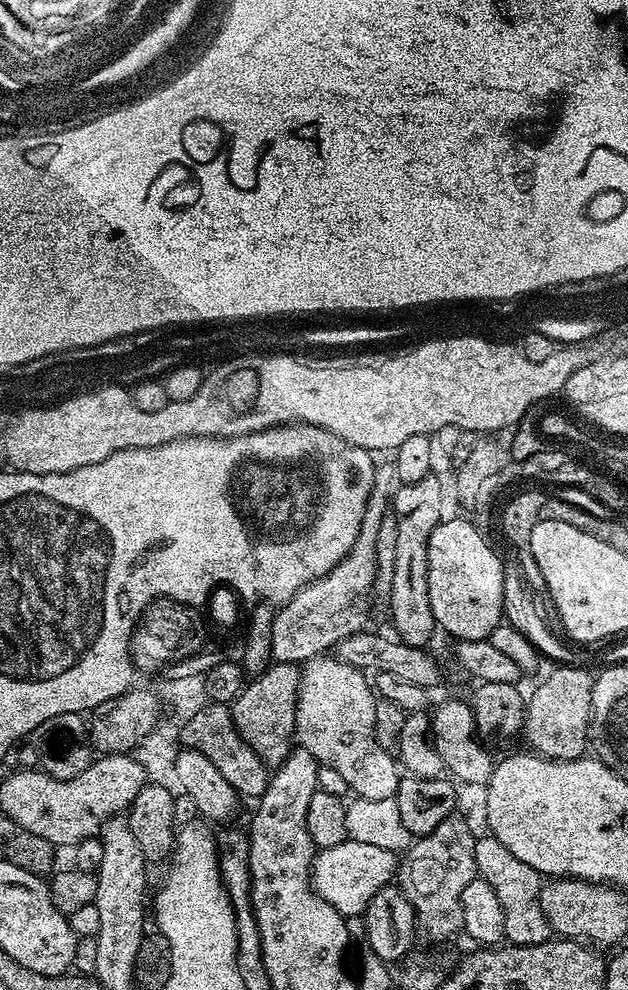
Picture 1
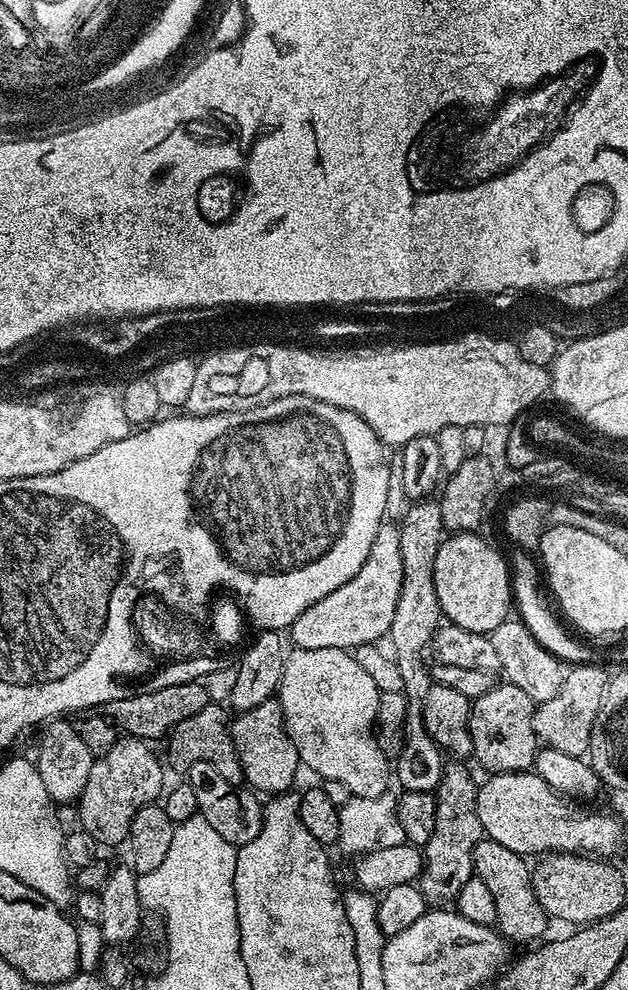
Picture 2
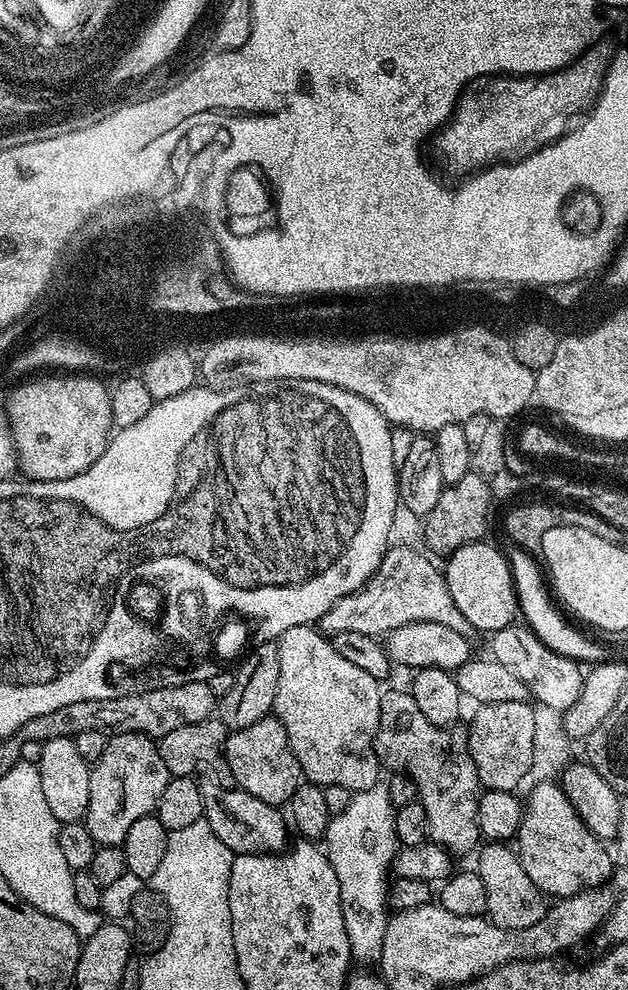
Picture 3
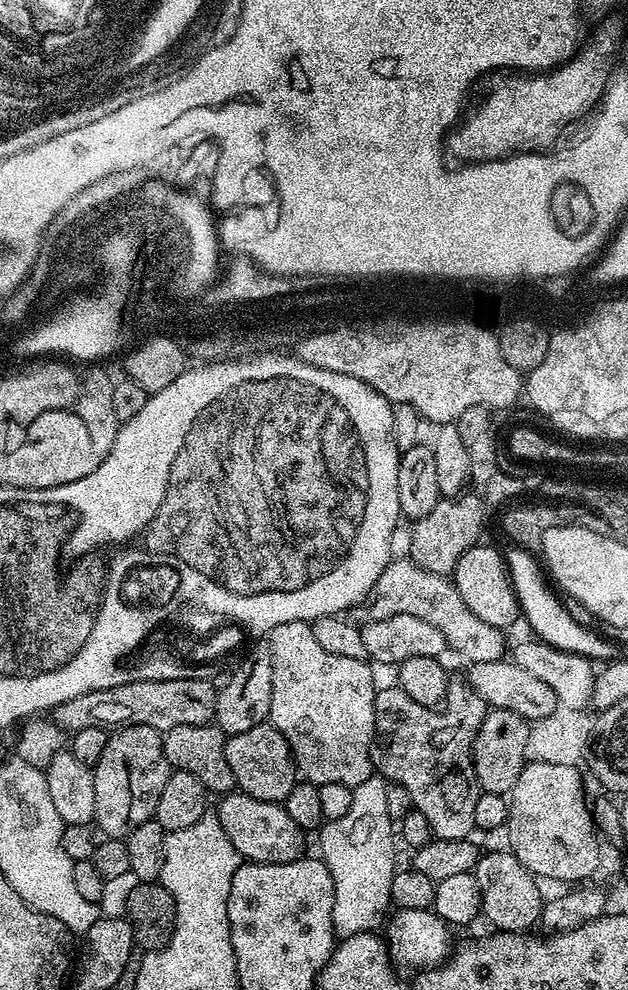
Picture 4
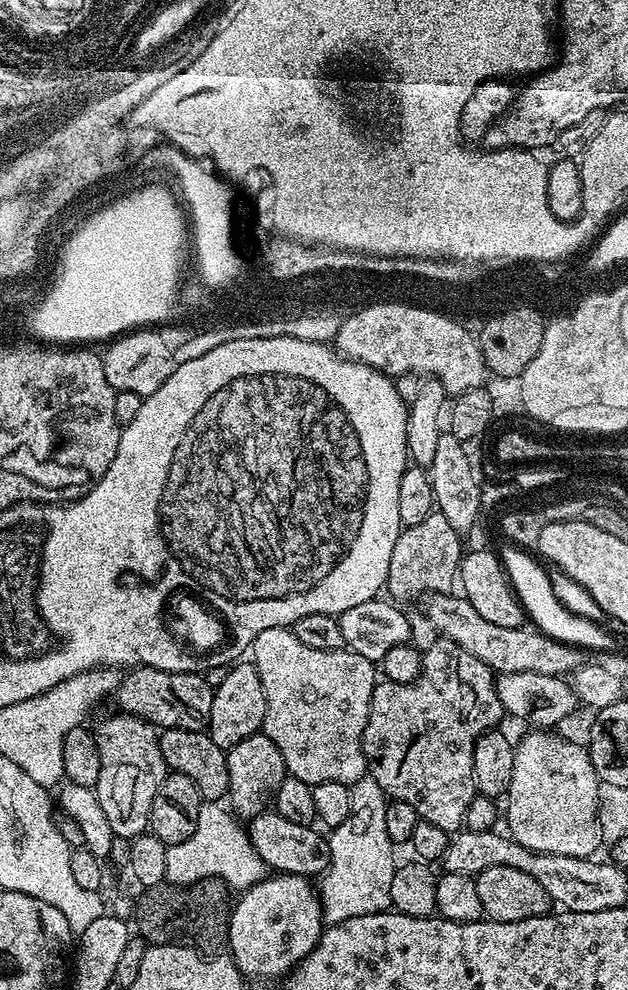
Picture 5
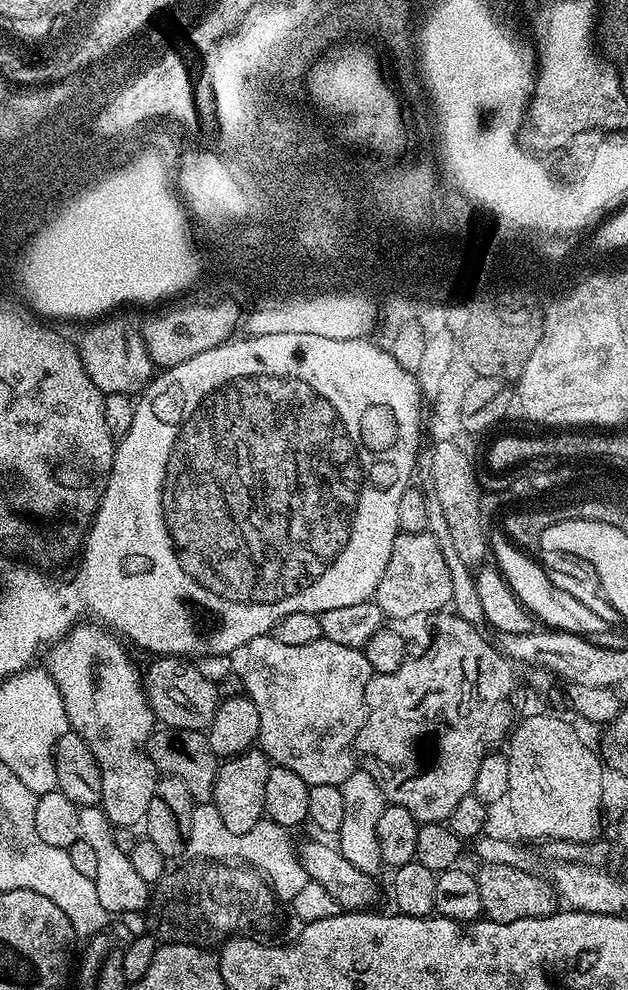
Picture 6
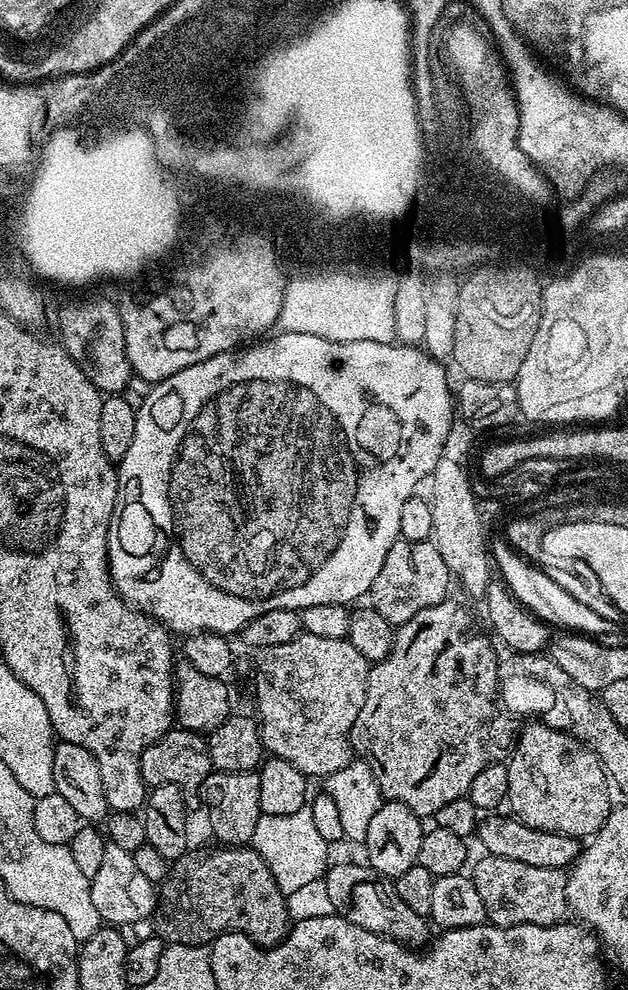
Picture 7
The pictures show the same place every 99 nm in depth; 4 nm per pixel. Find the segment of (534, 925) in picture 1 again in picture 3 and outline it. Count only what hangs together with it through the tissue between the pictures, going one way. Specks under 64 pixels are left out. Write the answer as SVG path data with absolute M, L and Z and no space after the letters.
M504 842L485 843L479 849L480 861L474 864L474 868L480 873L482 886L486 886L487 919L499 928L522 930L526 926L534 926L534 922L543 918L546 896L538 886L534 886L534 882L530 882L530 874L526 874L519 855L508 847Z

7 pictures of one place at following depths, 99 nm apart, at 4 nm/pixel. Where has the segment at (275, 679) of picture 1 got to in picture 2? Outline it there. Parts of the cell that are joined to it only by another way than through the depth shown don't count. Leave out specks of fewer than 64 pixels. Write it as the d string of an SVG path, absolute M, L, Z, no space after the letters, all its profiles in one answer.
M279 699L267 700L254 706L254 710L239 713L231 721L230 727L234 750L242 766L244 784L253 793L268 792L269 797L289 791L293 787L296 775L302 772L302 765L298 750L294 750L294 742L290 742L288 737Z

